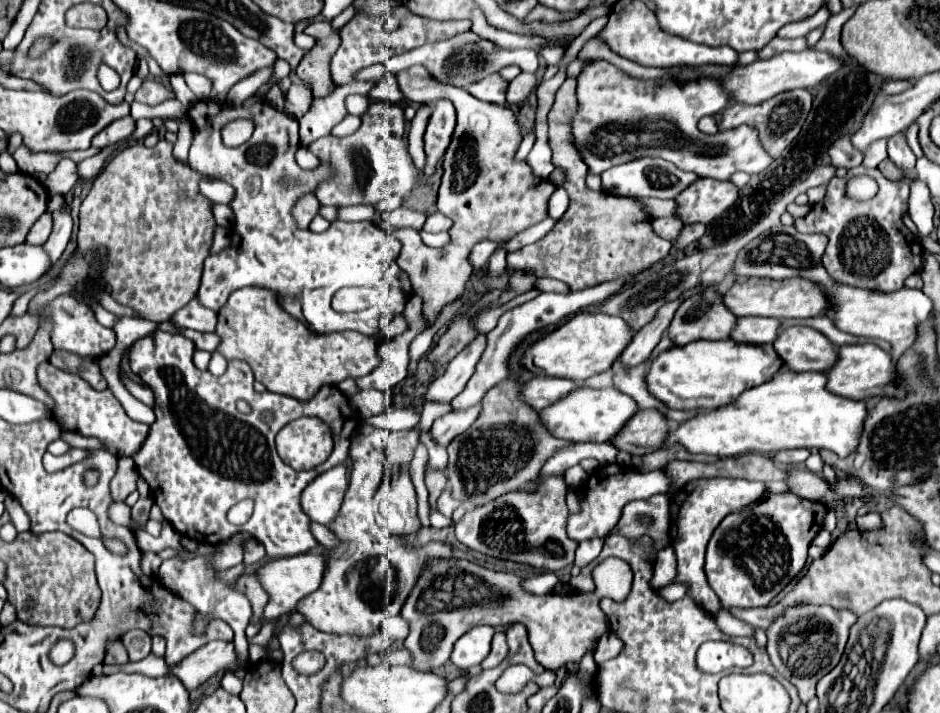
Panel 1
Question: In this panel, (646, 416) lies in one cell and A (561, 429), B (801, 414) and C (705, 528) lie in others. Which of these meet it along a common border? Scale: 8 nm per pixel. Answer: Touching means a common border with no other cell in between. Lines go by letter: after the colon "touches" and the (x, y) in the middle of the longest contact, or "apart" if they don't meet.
A: touches (626, 423)
B: touches (666, 437)
C: apart

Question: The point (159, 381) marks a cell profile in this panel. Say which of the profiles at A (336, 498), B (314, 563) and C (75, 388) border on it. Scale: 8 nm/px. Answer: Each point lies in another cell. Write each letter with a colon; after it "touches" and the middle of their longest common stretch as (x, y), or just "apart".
A: touches (310, 483)
B: touches (290, 557)
C: touches (143, 442)

